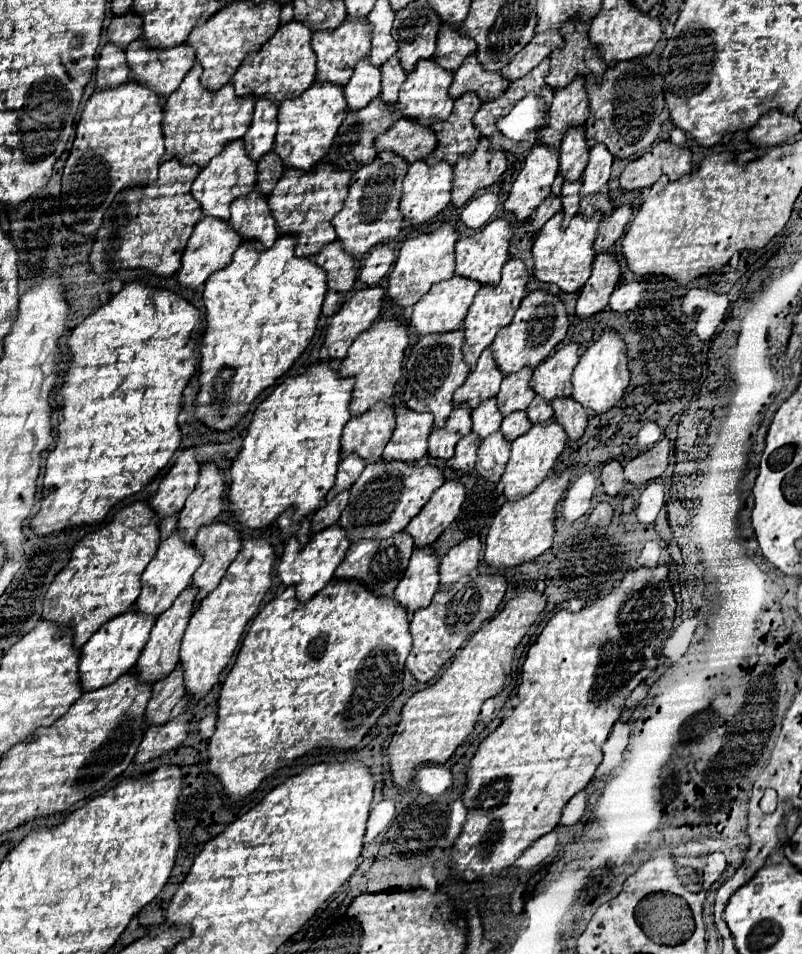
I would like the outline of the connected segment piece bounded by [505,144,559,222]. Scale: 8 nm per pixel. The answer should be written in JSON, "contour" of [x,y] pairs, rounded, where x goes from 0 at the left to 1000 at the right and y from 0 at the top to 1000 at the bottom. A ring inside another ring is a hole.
{"contour":[[[665,151],[655,172],[640,191],[635,208],[630,210],[630,220],[640,222],[645,231],[657,231],[677,208],[687,203],[687,193],[697,176],[697,155]]]}

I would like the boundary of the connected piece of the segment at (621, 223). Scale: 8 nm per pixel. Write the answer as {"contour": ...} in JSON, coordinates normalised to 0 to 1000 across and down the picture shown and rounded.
{"contour":[[[777,214],[772,218],[764,220],[764,224],[752,226],[749,235],[747,235],[747,245],[742,252],[742,264],[752,264],[764,260],[764,256],[777,247],[782,233],[787,231],[789,224],[789,216],[787,214]]]}

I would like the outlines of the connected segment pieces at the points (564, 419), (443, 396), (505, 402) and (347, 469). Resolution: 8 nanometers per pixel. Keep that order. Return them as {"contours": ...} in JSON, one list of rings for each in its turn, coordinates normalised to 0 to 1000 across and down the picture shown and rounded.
{"contours":[[[[709,415],[690,419],[690,430],[692,430],[692,440],[702,444],[709,461],[722,461],[732,449],[732,438],[734,438],[729,428],[724,428],[724,423],[719,423]]],[[[570,344],[557,350],[527,352],[517,358],[512,371],[507,373],[507,403],[502,411],[502,421],[517,432],[537,432],[542,436],[542,447],[550,449],[565,430],[565,411],[580,400],[585,384],[577,377],[577,344]]],[[[652,386],[627,396],[625,409],[620,413],[620,426],[627,436],[637,434],[640,430],[657,430],[660,421],[665,419],[665,407],[660,405],[665,396],[665,386]]],[[[445,476],[430,478],[423,486],[423,493],[420,493],[420,499],[418,499],[418,509],[410,514],[408,524],[413,524],[420,516],[425,516],[430,512],[438,512],[443,507],[443,503],[450,499],[453,491],[455,491],[455,482],[450,482]]]]}

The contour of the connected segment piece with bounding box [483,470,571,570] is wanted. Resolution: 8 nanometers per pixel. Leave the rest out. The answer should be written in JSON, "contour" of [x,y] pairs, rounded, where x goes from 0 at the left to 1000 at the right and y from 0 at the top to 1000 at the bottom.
{"contour":[[[702,493],[700,497],[690,495],[660,520],[652,520],[650,524],[632,524],[625,530],[605,564],[602,585],[607,587],[607,591],[612,591],[620,597],[647,593],[652,587],[665,587],[667,583],[677,581],[690,570],[692,530],[709,509],[709,499],[712,499],[709,493]]]}

